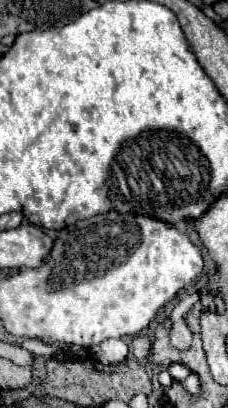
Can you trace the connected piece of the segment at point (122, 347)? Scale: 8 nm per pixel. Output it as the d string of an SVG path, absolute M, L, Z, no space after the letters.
M104 340L90 348L90 356L100 360L102 364L118 364L126 358L128 346L122 340Z

